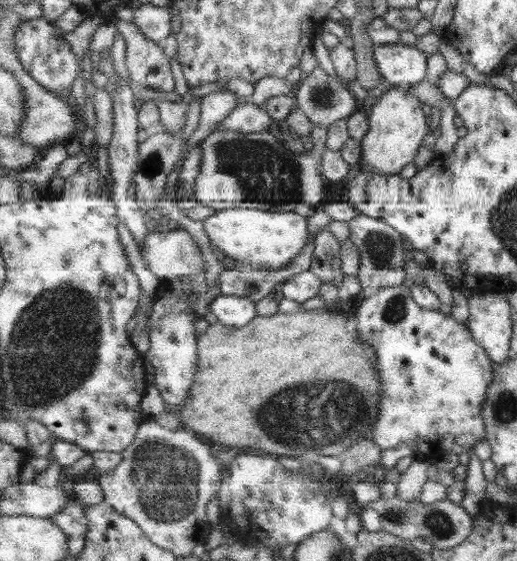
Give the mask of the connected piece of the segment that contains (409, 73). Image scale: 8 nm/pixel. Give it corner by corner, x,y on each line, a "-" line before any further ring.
376,44
374,55
383,78
393,86
411,86
428,76
428,56
415,45

